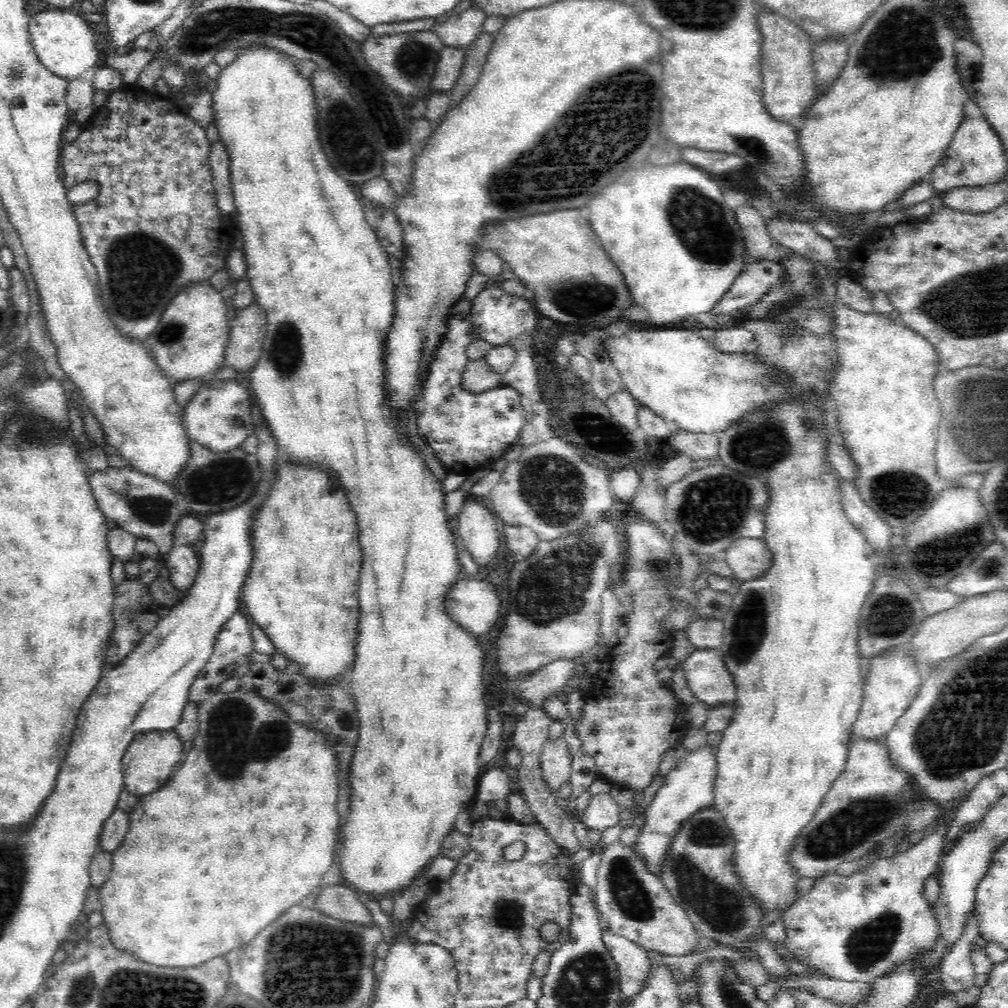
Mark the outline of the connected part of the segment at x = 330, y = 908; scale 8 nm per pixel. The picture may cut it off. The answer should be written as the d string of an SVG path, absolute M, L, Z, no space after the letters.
M337 884L314 892L313 900L324 914L334 918L369 925L375 923L370 911L360 901L359 894L344 884Z

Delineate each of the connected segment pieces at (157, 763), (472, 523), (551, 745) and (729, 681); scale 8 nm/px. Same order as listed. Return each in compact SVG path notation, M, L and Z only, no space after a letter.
M174 729L138 733L122 757L124 788L130 794L141 797L164 786L174 774L174 766L182 760L182 752L186 752L187 748L188 746L177 737Z
M469 495L456 518L456 536L460 536L472 559L480 566L492 562L504 540L501 536L501 523L487 503Z
M563 736L556 740L549 738L544 743L540 768L544 782L552 793L558 792L562 784L571 779L572 762L568 743Z
M696 649L680 666L698 701L711 708L735 702L736 685L718 649Z

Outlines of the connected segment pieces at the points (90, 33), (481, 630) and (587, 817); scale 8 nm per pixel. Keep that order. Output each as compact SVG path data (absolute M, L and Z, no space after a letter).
M70 9L46 10L31 16L30 41L44 67L59 78L66 78L69 82L81 78L88 70L96 70L100 56L94 42L95 30L90 26L90 22L91 20L74 14Z
M460 578L444 599L446 615L470 634L486 634L498 622L500 598L486 580Z
M610 793L591 795L589 805L580 819L587 830L602 832L620 821L622 809L614 802Z

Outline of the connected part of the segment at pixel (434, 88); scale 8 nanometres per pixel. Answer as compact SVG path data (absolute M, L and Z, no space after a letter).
M445 46L439 54L439 59L429 88L432 93L447 92L450 94L456 81L460 78L462 66L466 62L465 50L459 47Z

